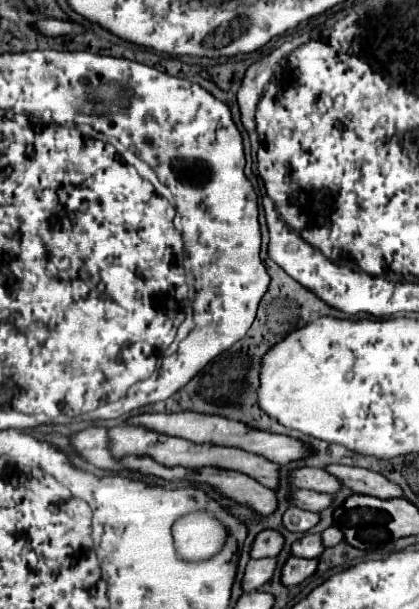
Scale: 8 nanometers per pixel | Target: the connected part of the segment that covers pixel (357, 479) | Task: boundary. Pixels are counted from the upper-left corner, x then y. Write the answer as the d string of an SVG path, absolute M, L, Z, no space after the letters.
M329 464L325 466L325 472L333 474L339 482L343 482L345 488L351 488L357 494L369 494L377 498L401 498L403 492L397 484L385 480L381 474L357 468L357 466L341 466L341 464Z

